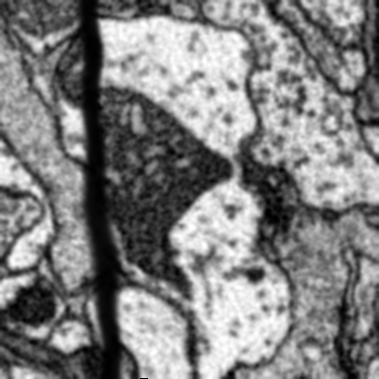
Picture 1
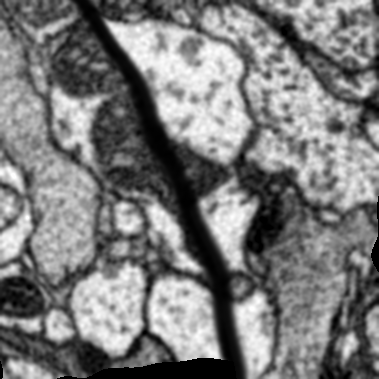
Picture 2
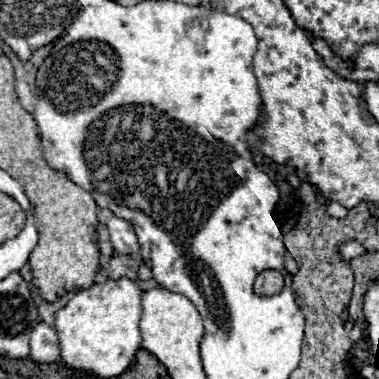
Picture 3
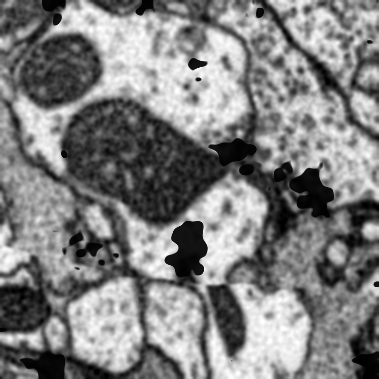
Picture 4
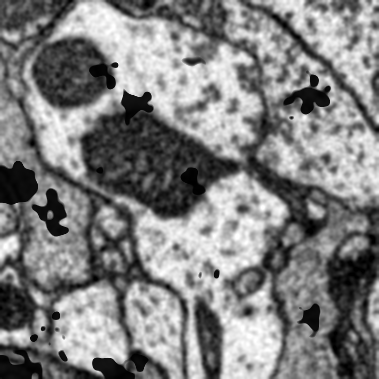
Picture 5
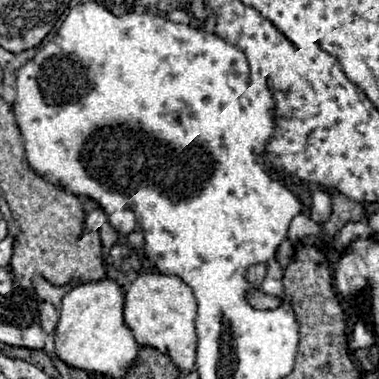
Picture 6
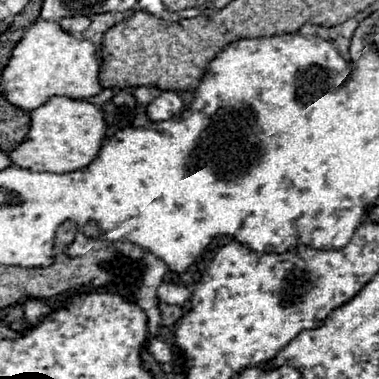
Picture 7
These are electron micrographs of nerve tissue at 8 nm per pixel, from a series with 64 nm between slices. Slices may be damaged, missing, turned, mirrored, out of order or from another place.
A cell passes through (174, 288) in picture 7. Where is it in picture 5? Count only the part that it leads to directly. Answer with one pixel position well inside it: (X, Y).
(317, 214)

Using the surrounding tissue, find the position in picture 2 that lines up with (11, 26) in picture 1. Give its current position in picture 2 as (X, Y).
(13, 17)

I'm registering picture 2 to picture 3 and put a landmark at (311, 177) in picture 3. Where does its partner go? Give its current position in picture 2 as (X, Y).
(299, 185)

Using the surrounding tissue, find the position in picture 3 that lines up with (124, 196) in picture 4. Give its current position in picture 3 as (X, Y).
(145, 208)

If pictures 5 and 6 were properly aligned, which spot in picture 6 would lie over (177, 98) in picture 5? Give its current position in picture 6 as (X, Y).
(166, 99)

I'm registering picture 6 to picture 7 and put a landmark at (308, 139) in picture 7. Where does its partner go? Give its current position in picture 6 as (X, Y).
(138, 102)

